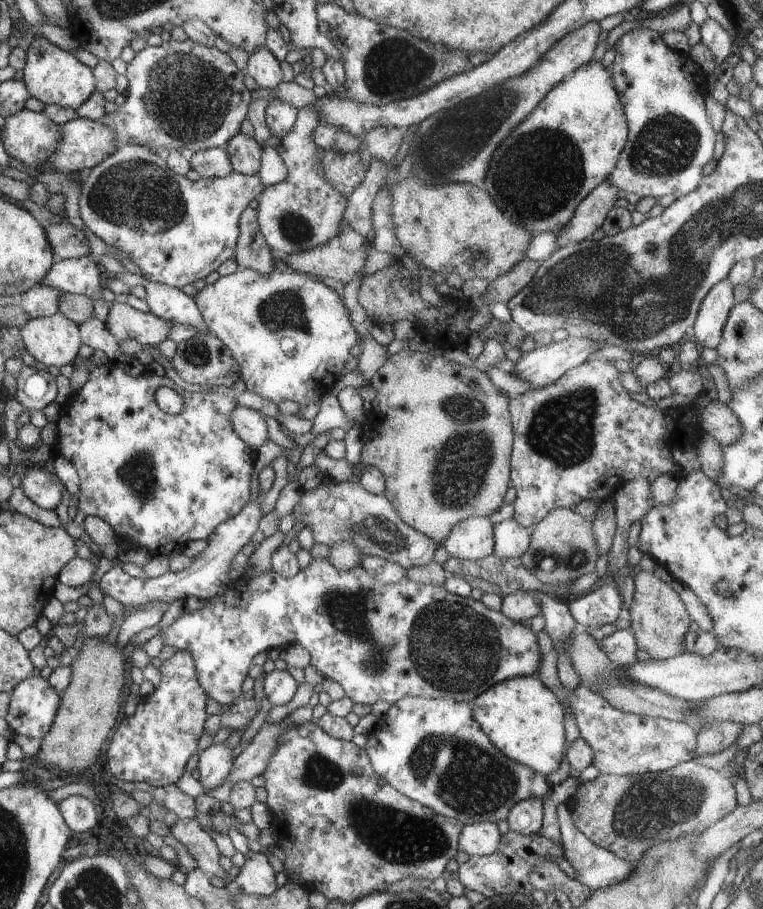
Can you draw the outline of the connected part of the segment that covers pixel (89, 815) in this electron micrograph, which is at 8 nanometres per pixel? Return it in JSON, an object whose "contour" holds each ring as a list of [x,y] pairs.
{"contour":[[[70,795],[61,798],[59,807],[62,816],[69,823],[71,831],[82,833],[90,830],[98,822],[96,806],[81,795]]]}

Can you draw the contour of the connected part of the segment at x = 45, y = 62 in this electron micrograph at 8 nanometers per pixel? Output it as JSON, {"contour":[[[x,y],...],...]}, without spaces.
{"contour":[[[44,35],[31,37],[26,53],[24,76],[26,88],[32,97],[46,104],[58,104],[75,110],[96,90],[93,69],[84,65],[73,53],[55,45]]]}

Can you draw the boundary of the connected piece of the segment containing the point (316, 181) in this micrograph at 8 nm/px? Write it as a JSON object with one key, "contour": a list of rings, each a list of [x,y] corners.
{"contour":[[[306,105],[298,109],[294,126],[281,140],[277,150],[287,166],[288,178],[265,187],[255,208],[265,241],[271,249],[282,254],[304,252],[340,234],[339,224],[348,199],[324,178],[323,170],[317,165],[320,148],[312,140],[312,131],[319,124],[319,112],[314,106]]]}

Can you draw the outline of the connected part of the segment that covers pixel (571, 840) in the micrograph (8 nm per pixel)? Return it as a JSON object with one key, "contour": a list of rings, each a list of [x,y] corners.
{"contour":[[[566,802],[559,803],[557,806],[557,819],[563,842],[563,856],[575,868],[578,876],[576,880],[585,884],[592,892],[617,885],[635,872],[636,863],[620,858],[617,854],[595,845],[576,828]]]}

